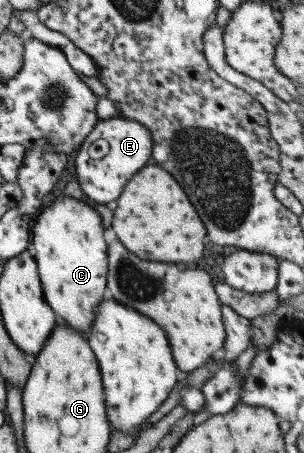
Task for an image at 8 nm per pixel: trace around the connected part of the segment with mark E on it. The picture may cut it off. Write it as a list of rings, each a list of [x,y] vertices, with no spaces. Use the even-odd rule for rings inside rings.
[[[116,115],[113,118],[97,120],[96,125],[86,135],[86,138],[79,146],[78,153],[74,159],[76,181],[80,189],[96,203],[112,206],[112,201],[120,195],[122,185],[140,169],[144,163],[151,159],[152,141],[148,129],[136,120],[121,118]],[[97,139],[104,139],[108,143],[108,152],[100,159],[91,159],[86,153],[89,144]]]

